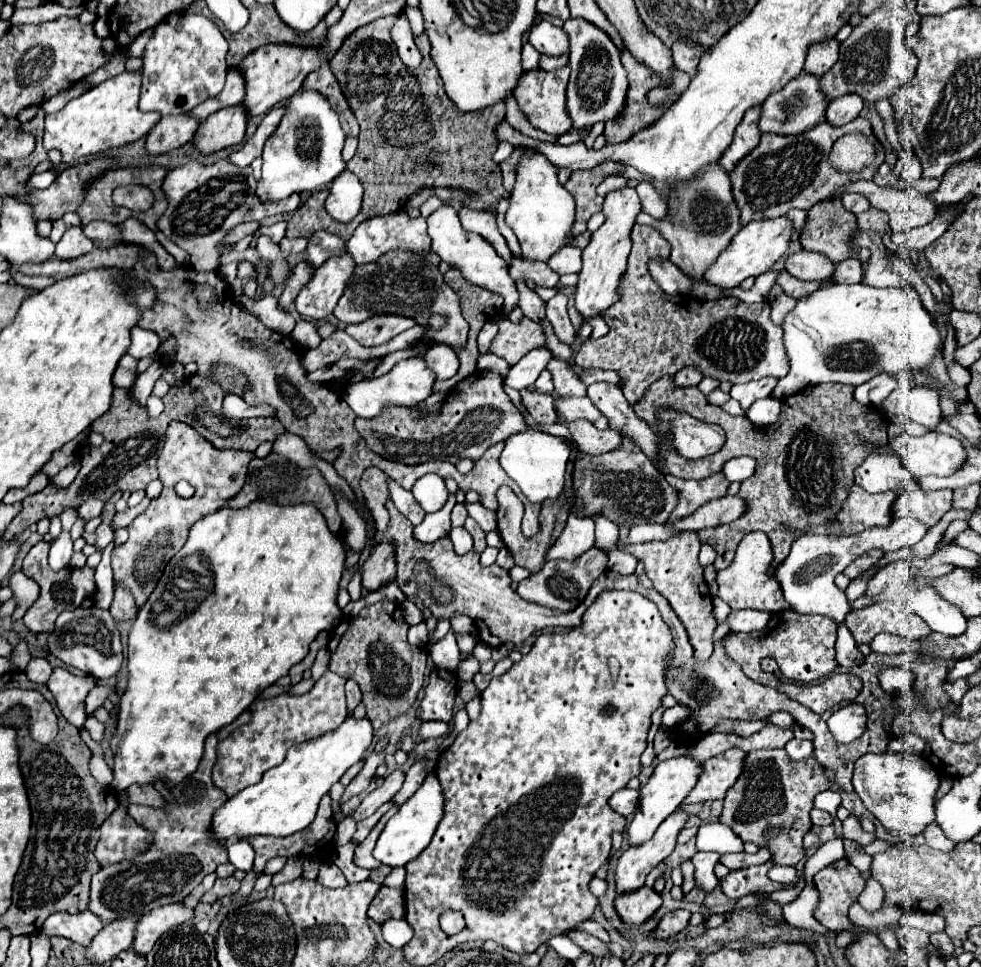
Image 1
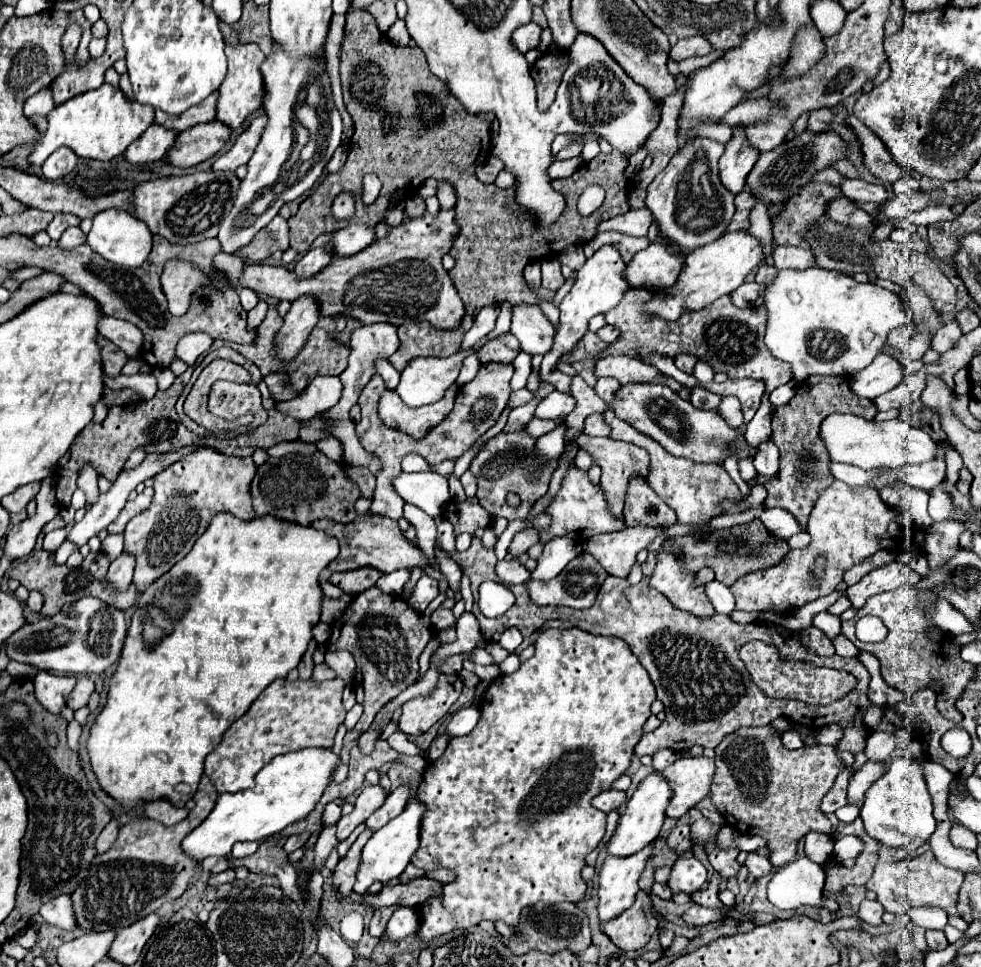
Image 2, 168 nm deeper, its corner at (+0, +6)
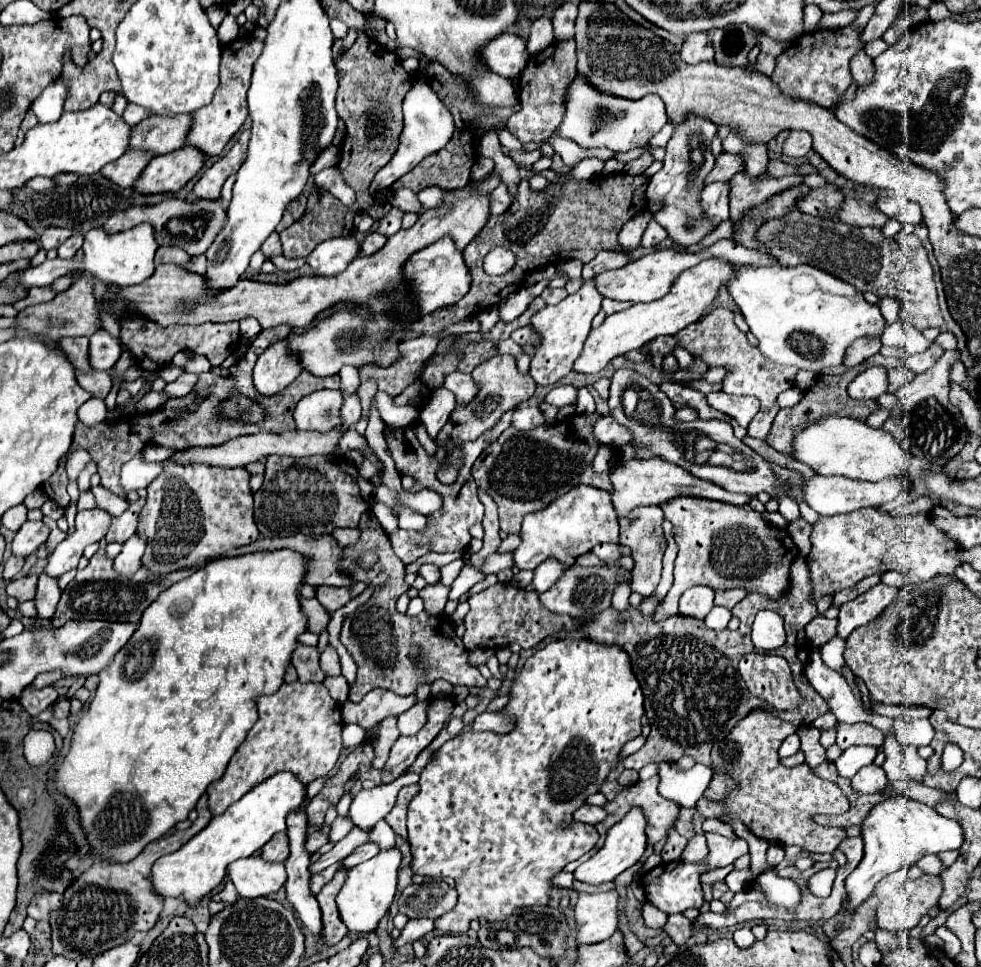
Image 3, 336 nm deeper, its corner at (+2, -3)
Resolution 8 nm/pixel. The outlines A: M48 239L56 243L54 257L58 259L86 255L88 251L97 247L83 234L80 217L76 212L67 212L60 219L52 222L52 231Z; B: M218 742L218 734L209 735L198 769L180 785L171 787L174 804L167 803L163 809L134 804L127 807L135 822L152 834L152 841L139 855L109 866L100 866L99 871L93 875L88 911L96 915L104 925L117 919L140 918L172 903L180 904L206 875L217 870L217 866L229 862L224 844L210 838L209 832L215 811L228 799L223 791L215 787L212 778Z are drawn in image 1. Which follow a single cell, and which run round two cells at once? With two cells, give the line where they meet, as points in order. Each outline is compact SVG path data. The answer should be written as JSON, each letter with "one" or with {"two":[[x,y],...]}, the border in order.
{"A":{"two":[[80,226],[71,226],[56,244]]},"B":"one"}

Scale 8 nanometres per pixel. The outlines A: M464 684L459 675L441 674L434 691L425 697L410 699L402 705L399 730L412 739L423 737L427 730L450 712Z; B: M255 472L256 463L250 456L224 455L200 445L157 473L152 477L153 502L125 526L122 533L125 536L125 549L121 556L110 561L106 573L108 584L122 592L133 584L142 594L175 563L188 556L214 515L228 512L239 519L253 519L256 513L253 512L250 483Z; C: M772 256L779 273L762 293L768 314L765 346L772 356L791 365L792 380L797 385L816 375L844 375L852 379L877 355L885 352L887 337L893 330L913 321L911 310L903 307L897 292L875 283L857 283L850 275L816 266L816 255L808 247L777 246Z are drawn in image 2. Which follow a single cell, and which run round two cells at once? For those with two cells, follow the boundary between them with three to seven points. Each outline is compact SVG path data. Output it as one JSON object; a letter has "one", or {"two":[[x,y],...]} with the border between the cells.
{"A":"one","B":{"two":[[122,554],[128,553],[134,559],[132,583]]},"C":{"two":[[815,266],[813,265],[802,270],[791,268],[779,270]]}}

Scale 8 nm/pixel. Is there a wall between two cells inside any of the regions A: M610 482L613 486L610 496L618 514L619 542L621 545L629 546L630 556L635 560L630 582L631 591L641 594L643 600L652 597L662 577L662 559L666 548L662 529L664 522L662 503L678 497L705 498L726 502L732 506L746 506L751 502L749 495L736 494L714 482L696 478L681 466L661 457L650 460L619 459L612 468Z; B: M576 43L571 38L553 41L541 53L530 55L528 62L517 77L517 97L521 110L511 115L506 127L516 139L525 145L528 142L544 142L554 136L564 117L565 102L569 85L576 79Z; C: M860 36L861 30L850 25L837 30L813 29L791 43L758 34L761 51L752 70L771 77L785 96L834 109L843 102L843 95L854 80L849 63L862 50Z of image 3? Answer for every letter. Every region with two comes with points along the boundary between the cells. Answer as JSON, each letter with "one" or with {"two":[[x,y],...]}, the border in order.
{"A":{"two":[[660,507],[641,504],[631,509],[625,515],[618,517]]},"B":"one","C":{"two":[[788,43],[775,59],[774,68],[770,76]]}}

